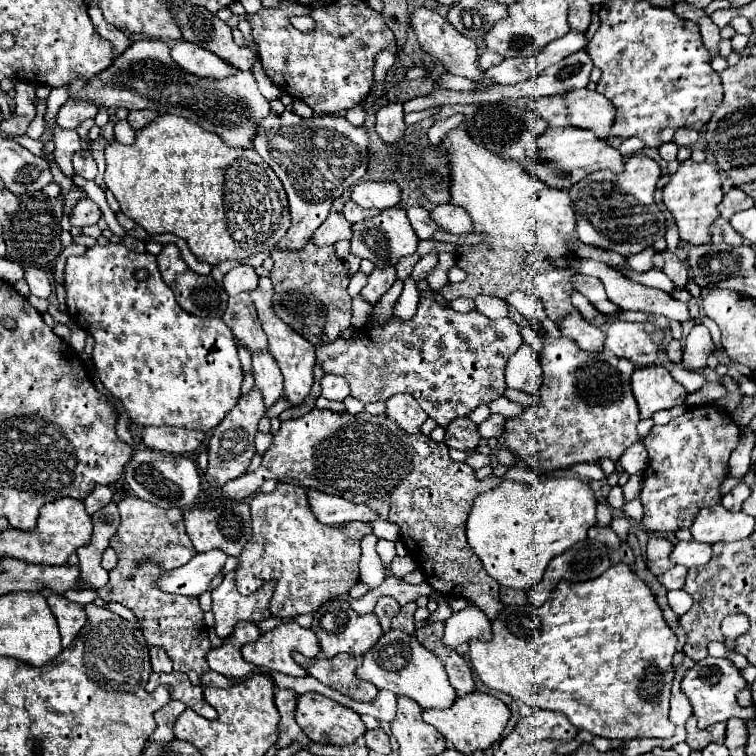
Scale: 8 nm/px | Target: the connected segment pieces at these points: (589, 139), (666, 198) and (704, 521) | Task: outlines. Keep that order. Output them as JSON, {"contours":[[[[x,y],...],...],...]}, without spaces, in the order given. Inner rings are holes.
{"contours":[[[[550,127],[546,133],[542,133],[538,139],[538,149],[532,159],[524,161],[522,167],[532,175],[538,177],[542,183],[546,183],[552,189],[568,191],[574,183],[584,179],[586,175],[610,169],[612,173],[620,173],[624,159],[618,149],[608,147],[604,139],[596,137],[590,129],[578,129],[578,127]]],[[[686,159],[680,163],[678,171],[670,177],[670,181],[662,187],[662,201],[666,209],[674,215],[680,239],[690,243],[690,245],[704,245],[710,241],[708,225],[720,217],[718,213],[718,203],[722,201],[722,185],[720,185],[720,175],[716,165],[704,161],[704,163],[694,163],[692,159]]],[[[722,505],[706,507],[696,515],[690,531],[694,539],[702,543],[740,541],[754,531],[754,517],[744,511],[728,511]]]]}

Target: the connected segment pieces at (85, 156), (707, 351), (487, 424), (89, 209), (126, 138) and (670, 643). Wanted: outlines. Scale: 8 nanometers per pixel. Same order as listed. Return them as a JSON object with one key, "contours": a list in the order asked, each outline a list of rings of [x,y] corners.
{"contours":[[[[76,151],[72,155],[72,165],[74,165],[74,171],[76,175],[82,175],[84,179],[94,179],[96,177],[96,163],[94,163],[94,157],[90,151]]],[[[694,325],[686,337],[682,365],[686,369],[702,369],[708,365],[708,359],[714,355],[714,343],[710,331],[704,325]]],[[[490,415],[484,423],[478,425],[478,433],[480,433],[484,439],[500,437],[500,435],[504,433],[504,425],[506,425],[506,417],[502,417],[502,415]]],[[[84,197],[74,205],[74,209],[70,213],[70,223],[76,225],[76,227],[86,227],[86,225],[98,223],[100,217],[102,217],[100,207],[92,199]]],[[[120,119],[116,125],[114,125],[114,131],[116,131],[116,141],[122,143],[122,145],[132,145],[134,143],[134,129],[128,125],[128,121]]],[[[626,563],[612,565],[596,579],[570,583],[566,591],[564,581],[560,581],[542,607],[504,607],[492,621],[492,635],[490,643],[468,641],[470,663],[486,687],[502,691],[534,709],[564,713],[576,729],[586,729],[598,737],[628,741],[674,735],[676,725],[668,719],[668,711],[676,635],[664,621],[662,609],[648,585]]]]}

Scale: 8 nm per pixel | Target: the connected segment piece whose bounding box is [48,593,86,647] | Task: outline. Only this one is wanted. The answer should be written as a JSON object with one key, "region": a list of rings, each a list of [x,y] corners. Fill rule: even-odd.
{"region":[[[52,593],[48,597],[48,603],[50,603],[50,609],[52,609],[54,617],[58,619],[58,627],[60,627],[60,635],[62,635],[62,645],[68,647],[74,641],[74,637],[78,635],[78,631],[86,623],[84,607],[80,603],[68,601],[64,595],[58,595],[58,593]]]}

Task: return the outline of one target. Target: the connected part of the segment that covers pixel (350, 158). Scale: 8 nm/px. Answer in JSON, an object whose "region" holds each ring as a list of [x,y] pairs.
{"region":[[[284,109],[282,113],[270,111],[270,115],[258,123],[258,131],[252,139],[252,149],[258,151],[260,157],[274,169],[288,195],[292,227],[288,229],[286,237],[280,241],[280,249],[300,249],[322,225],[322,221],[330,213],[332,201],[342,197],[346,189],[354,187],[368,169],[368,133],[362,127],[354,127],[344,117],[336,115],[318,115],[302,119],[288,109]]]}

